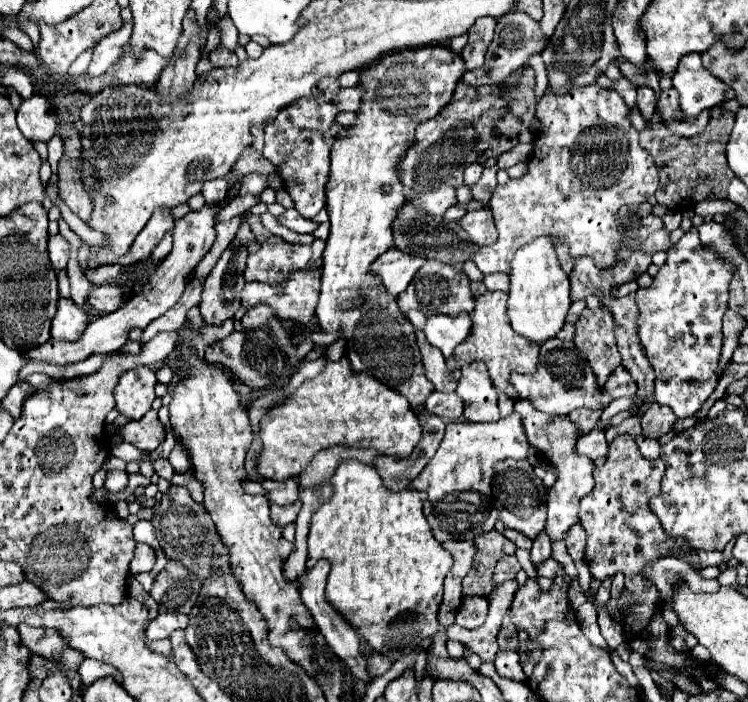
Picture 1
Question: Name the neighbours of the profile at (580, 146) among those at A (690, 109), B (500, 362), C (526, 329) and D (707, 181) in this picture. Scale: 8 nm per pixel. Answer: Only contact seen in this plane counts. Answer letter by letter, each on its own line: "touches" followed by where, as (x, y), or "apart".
A: apart
B: touches (498, 272)
C: touches (523, 244)
D: touches (653, 161)

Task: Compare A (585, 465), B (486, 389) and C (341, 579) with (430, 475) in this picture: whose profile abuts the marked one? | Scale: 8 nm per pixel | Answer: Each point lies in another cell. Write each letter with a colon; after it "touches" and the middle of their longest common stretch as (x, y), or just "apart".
A: touches (523, 427)
B: touches (480, 421)
C: touches (433, 534)

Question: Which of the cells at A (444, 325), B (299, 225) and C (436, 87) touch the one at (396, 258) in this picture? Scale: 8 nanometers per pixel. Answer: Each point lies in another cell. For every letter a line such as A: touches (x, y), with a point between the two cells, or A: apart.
A: apart
B: apart
C: touches (379, 274)

